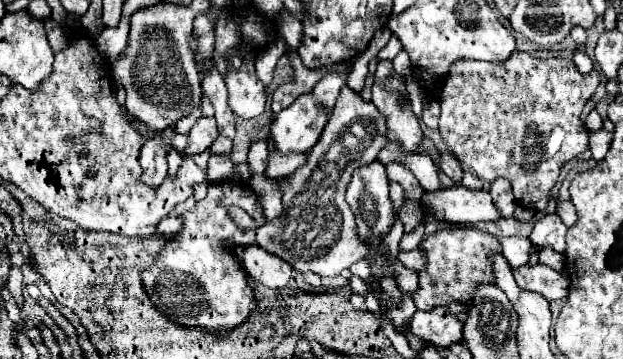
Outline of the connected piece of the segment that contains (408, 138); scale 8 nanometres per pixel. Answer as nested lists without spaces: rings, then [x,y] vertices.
[[[380,61],[378,63],[376,83],[372,87],[372,103],[386,117],[386,139],[388,139],[388,143],[398,145],[398,149],[402,149],[406,153],[416,153],[422,139],[424,139],[424,131],[420,127],[420,121],[416,119],[416,115],[410,109],[410,99],[406,93],[404,79],[398,73],[394,73],[392,61]]]

